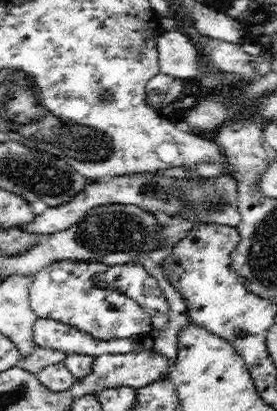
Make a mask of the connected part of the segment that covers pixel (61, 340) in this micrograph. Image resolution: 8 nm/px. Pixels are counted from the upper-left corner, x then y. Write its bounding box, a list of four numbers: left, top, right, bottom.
[33,318,155,355]

